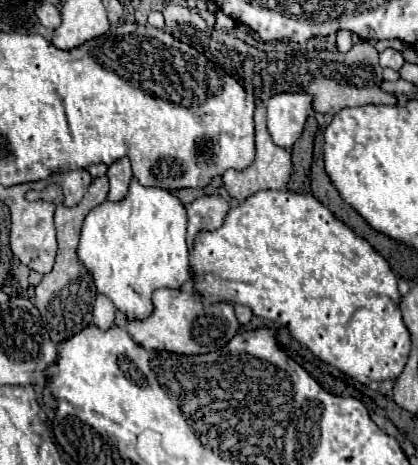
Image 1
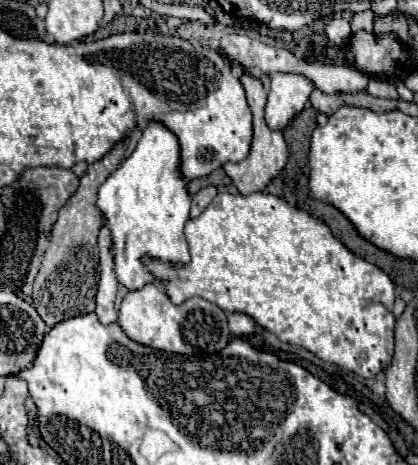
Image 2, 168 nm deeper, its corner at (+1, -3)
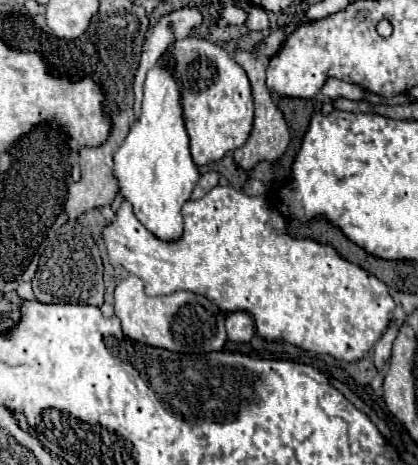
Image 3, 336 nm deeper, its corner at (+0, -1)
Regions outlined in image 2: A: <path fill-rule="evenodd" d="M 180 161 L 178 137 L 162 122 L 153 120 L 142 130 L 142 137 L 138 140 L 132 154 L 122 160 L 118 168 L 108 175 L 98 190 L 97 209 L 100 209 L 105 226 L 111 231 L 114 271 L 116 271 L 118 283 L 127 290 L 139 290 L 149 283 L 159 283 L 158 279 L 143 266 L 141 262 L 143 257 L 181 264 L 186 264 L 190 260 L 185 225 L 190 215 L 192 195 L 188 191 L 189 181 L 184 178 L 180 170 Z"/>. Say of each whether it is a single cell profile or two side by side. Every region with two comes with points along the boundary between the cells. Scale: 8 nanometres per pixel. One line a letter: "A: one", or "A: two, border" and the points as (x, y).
A: one

